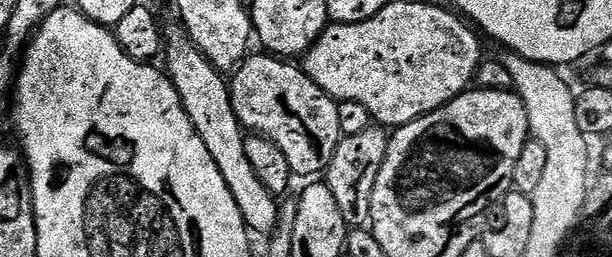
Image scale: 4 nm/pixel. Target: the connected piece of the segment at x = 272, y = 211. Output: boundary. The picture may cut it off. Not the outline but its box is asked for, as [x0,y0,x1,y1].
[164,22,279,234]

